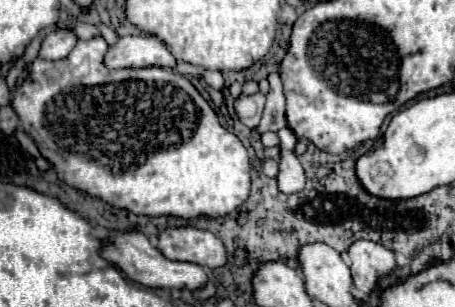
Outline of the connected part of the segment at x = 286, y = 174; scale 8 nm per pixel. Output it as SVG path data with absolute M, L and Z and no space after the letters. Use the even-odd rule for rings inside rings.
M290 128L278 130L278 138L280 138L280 172L276 176L278 188L286 194L300 192L306 184L306 174L294 152L298 140Z

